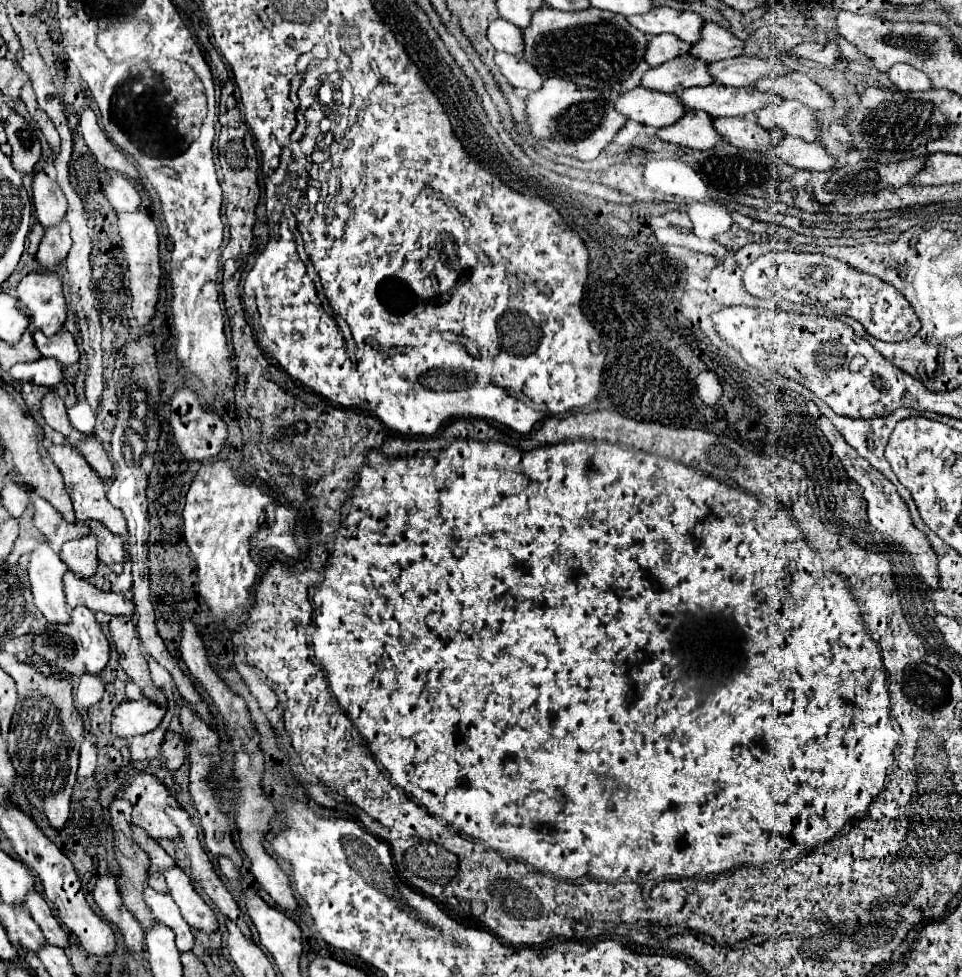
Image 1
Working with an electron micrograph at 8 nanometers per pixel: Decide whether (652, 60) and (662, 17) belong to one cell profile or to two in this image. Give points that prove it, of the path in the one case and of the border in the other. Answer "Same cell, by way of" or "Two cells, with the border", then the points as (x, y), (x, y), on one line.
Two cells, with the border (648, 37), (651, 37), (652, 35), (671, 33), (675, 34), (675, 36), (678, 36), (679, 38), (682, 38), (685, 42), (691, 43), (692, 45)

